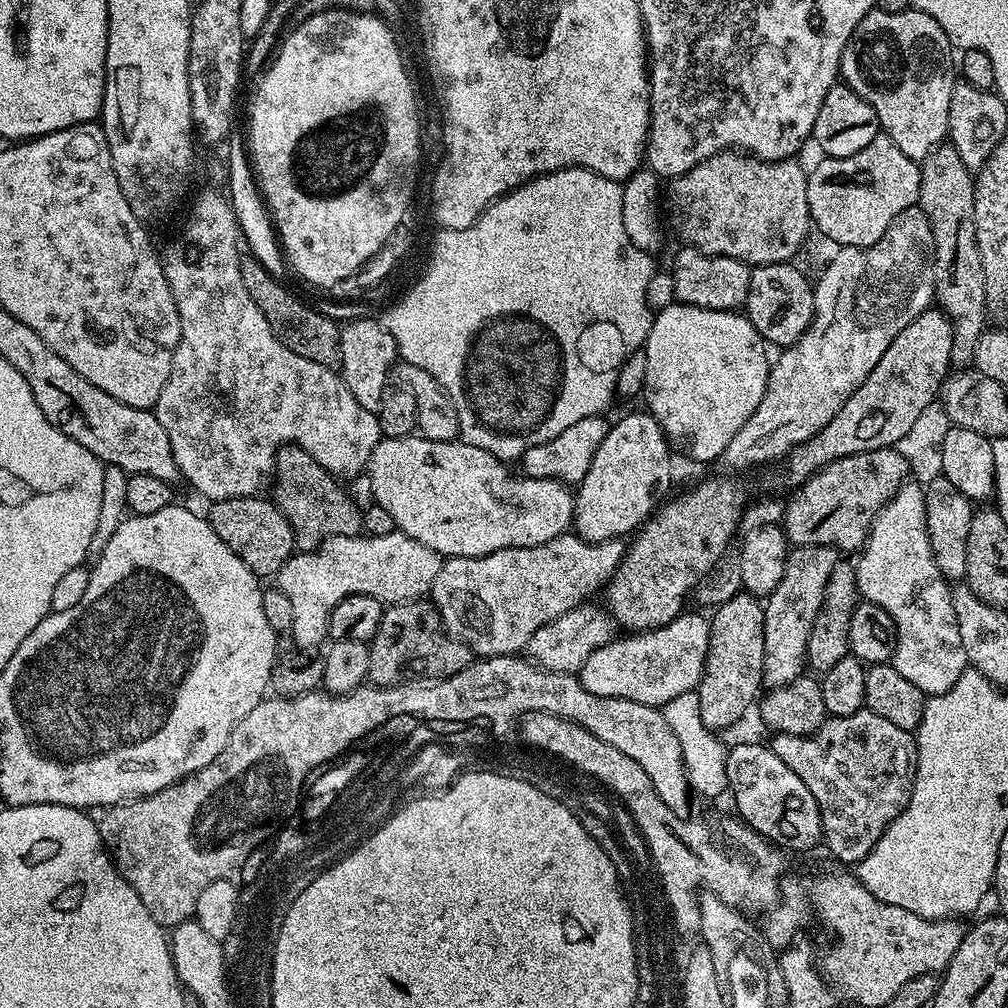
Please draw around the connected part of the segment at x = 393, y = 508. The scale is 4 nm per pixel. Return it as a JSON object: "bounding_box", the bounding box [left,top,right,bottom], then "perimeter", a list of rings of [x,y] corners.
{"bounding_box":[366,434,576,558],"perimeter":[[[413,434],[411,436],[384,436],[381,438],[374,446],[374,450],[368,459],[366,477],[368,476],[368,484],[372,487],[371,499],[393,516],[397,529],[405,532],[410,538],[422,542],[422,546],[430,546],[430,550],[434,550],[442,558],[451,558],[453,556],[485,556],[494,550],[521,548],[522,546],[538,546],[539,544],[545,544],[554,538],[565,535],[573,527],[572,511],[576,505],[573,489],[560,480],[530,478],[523,474],[517,474],[515,476],[508,468],[511,467],[505,461],[500,460],[494,454],[490,454],[473,444],[463,443],[459,439],[434,442],[419,434]]]}

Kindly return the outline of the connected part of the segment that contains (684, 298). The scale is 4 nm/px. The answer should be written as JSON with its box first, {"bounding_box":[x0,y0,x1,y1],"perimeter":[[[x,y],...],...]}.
{"bounding_box":[672,246,752,312],"perimeter":[[[691,246],[681,249],[672,260],[672,292],[679,303],[719,312],[734,312],[744,308],[752,273],[749,265],[734,258],[711,256]]]}

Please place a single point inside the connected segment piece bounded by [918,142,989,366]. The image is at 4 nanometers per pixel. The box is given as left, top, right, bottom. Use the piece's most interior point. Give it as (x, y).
(947, 187)

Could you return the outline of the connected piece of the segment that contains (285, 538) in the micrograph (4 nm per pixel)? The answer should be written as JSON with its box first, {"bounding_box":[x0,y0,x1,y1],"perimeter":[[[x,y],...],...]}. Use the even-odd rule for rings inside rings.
{"bounding_box":[206,495,296,577],"perimeter":[[[263,495],[243,496],[242,498],[226,498],[217,500],[211,505],[212,508],[206,512],[208,525],[246,562],[246,566],[258,577],[275,577],[280,567],[294,555],[296,539],[292,536],[290,522],[276,509],[275,503]]]}

